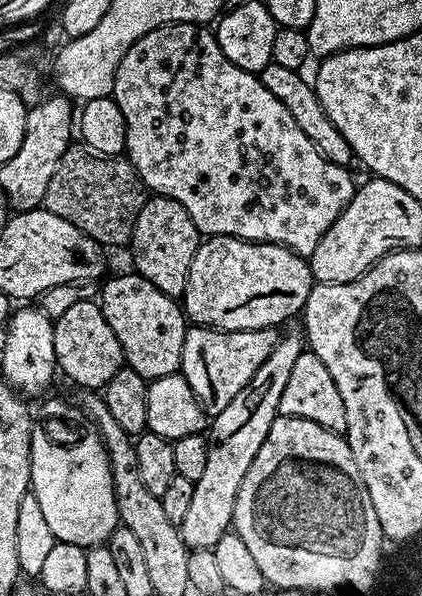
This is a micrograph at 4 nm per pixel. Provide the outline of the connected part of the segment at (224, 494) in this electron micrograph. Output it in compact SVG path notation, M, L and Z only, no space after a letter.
M298 328L284 333L268 359L241 389L240 395L236 395L236 399L232 399L224 411L213 414L208 425L208 463L204 467L204 475L193 481L192 504L180 526L187 549L213 549L225 533L231 532L240 483L244 483L244 475L248 475L252 459L256 459L264 439L268 439L268 431L272 431L272 423L280 416L280 395L288 383L293 364L303 352L303 332Z

